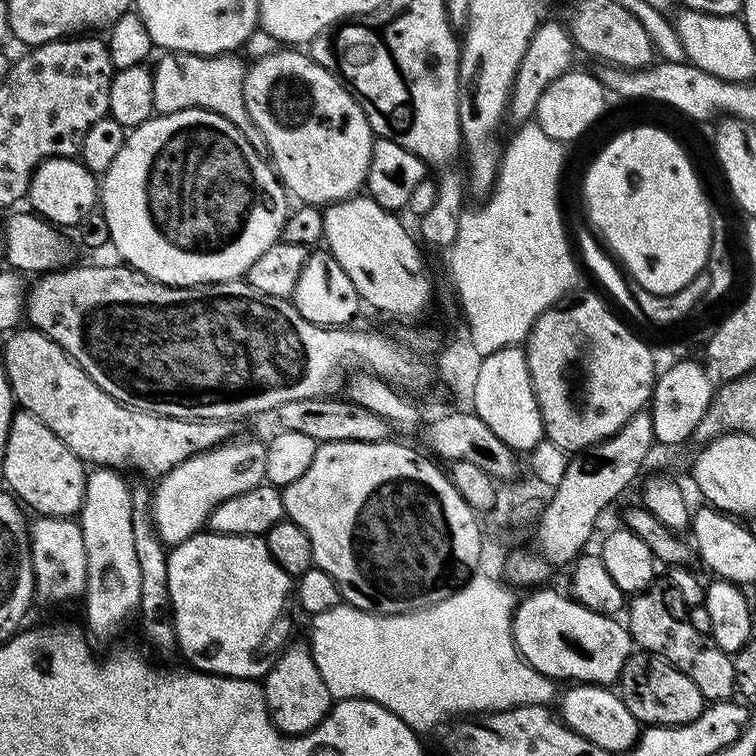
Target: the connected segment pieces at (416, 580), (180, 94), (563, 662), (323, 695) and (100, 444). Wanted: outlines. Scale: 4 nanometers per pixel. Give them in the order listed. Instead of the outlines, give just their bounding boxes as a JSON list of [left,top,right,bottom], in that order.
[[282,442,482,616],[152,51,269,156],[512,586,634,686],[262,643,334,736],[2,327,233,478]]

